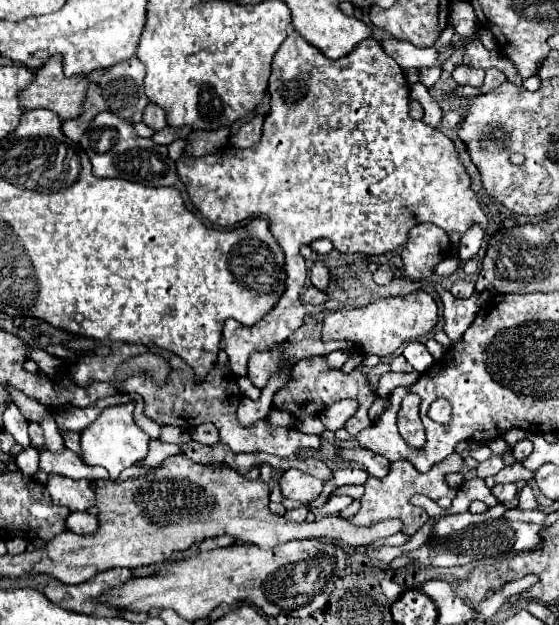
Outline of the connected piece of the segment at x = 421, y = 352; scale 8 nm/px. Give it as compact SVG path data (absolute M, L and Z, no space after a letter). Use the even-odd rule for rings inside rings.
M410 341L410 343L406 343L402 355L406 357L406 361L408 361L418 373L424 373L424 371L434 363L434 357L428 353L426 345L420 343L420 341Z

